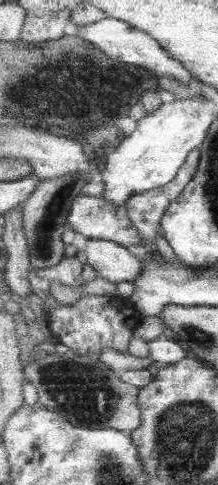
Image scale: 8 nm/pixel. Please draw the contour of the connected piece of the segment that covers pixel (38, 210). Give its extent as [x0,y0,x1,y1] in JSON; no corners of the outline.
[22,173,89,269]

